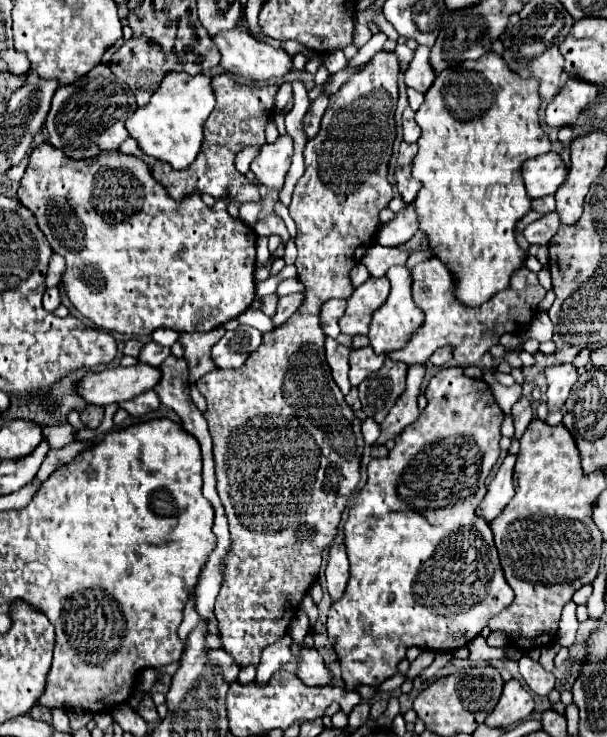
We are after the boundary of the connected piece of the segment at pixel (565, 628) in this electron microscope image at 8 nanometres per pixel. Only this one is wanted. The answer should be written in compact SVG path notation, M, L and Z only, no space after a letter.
M570 600L562 610L557 632L557 642L563 647L570 647L576 637L579 622L576 617L577 605Z

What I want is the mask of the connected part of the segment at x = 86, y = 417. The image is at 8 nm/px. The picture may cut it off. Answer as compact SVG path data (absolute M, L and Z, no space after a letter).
M88 404L88 406L82 410L80 420L84 422L84 426L86 426L86 428L94 430L94 428L98 428L98 426L100 426L102 416L104 416L104 408L102 408L102 406L92 406L92 404Z

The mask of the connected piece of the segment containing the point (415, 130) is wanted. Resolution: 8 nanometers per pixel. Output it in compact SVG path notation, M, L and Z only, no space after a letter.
M412 108L404 110L402 128L404 128L404 142L416 142L420 138L420 126L414 120L414 110Z

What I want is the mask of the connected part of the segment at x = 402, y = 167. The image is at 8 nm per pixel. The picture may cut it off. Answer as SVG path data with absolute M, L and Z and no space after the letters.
M400 162L396 166L396 172L394 172L394 182L398 186L398 192L400 192L400 198L404 200L404 204L410 204L414 202L418 190L420 190L420 182L412 178L410 174L410 162Z

